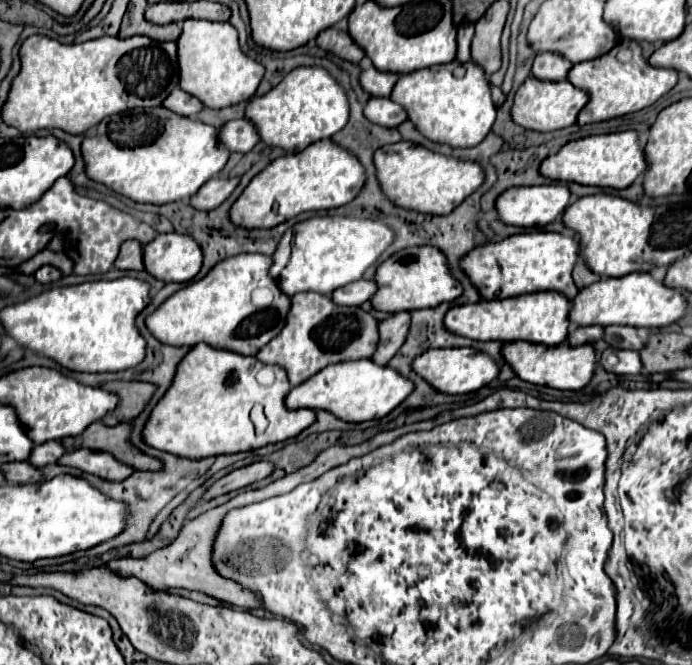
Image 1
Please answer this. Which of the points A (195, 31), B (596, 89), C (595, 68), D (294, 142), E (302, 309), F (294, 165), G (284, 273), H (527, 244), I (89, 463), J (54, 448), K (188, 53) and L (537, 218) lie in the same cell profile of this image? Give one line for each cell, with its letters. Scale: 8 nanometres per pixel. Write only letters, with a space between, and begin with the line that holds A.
A K
B C
D
E
F
G
H
I
J
L

